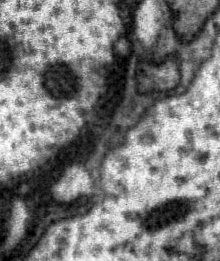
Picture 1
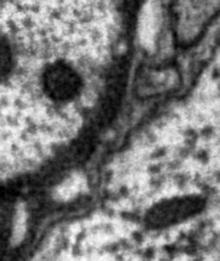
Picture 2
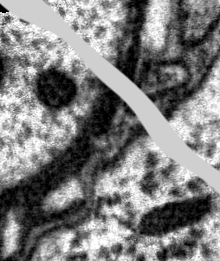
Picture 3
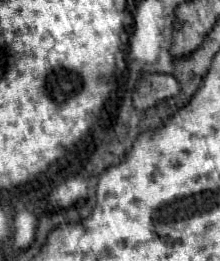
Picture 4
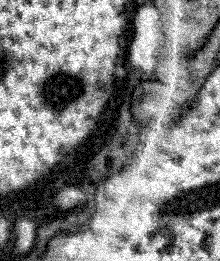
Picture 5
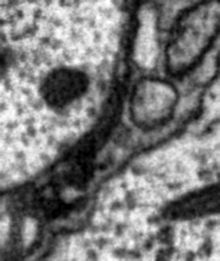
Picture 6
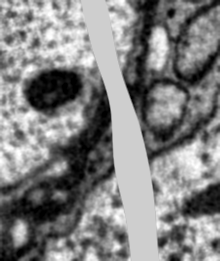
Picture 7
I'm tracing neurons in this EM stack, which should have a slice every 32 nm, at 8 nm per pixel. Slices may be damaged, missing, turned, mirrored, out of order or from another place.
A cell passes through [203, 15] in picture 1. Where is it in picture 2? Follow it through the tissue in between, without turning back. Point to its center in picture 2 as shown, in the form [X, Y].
[192, 9]

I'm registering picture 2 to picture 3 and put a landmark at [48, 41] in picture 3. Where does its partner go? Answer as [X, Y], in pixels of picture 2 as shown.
[55, 34]

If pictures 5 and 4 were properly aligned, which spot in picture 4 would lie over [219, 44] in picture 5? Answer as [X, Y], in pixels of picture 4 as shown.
[217, 49]

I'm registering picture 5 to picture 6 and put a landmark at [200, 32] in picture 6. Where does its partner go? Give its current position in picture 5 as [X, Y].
[201, 27]

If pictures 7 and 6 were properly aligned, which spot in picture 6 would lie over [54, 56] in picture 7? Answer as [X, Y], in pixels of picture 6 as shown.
[63, 55]

